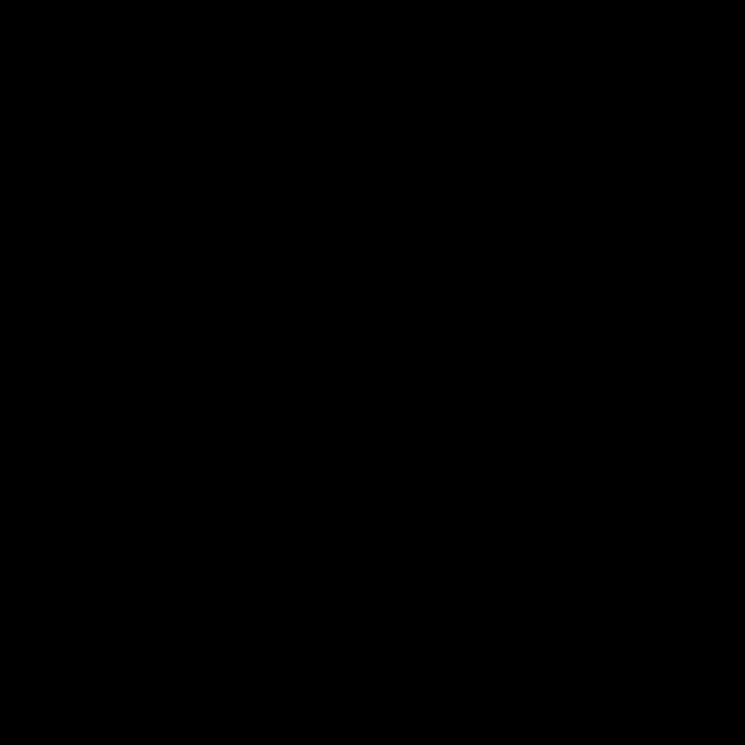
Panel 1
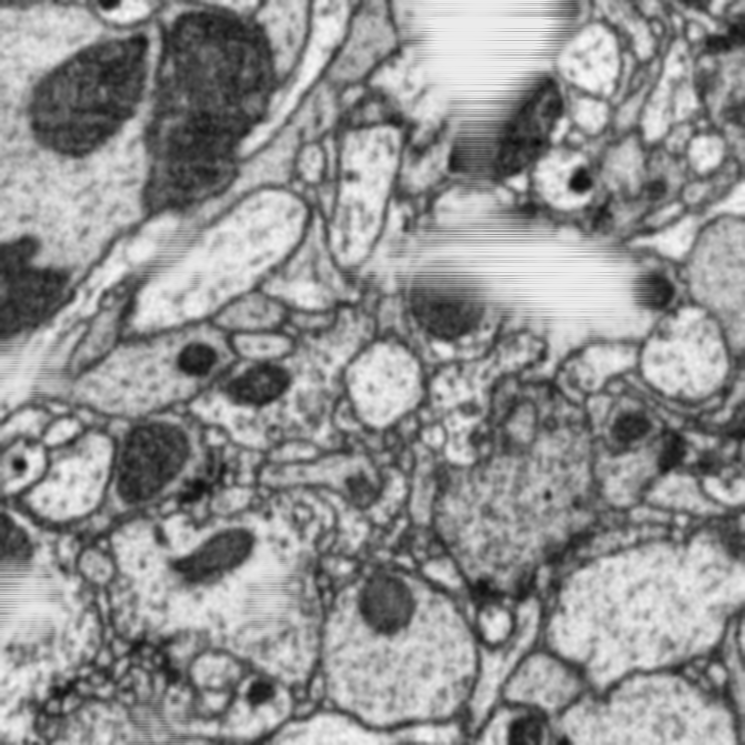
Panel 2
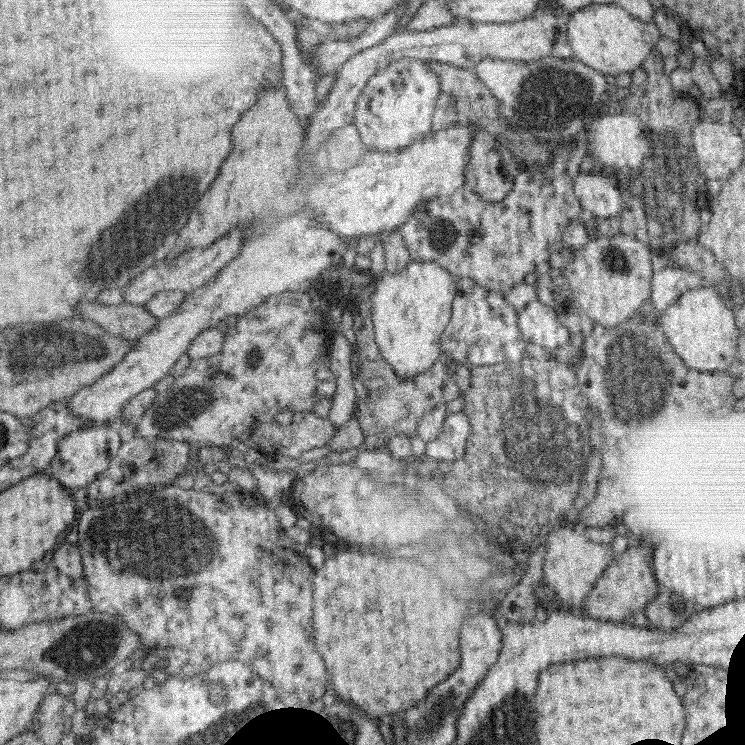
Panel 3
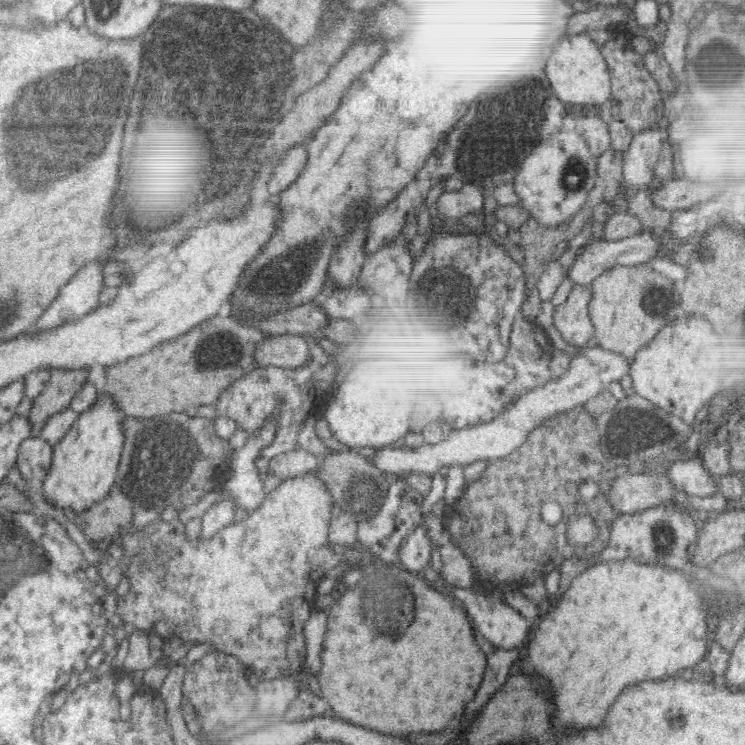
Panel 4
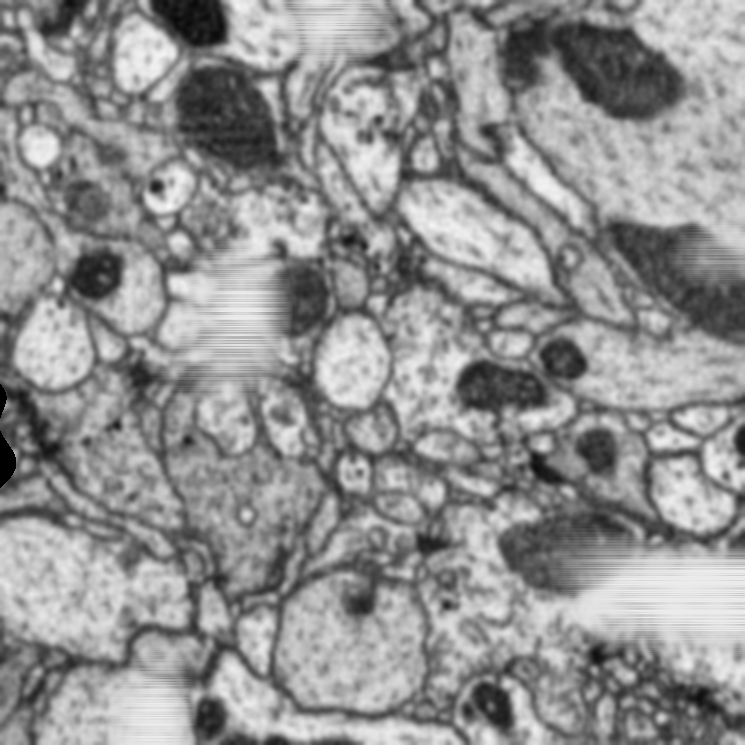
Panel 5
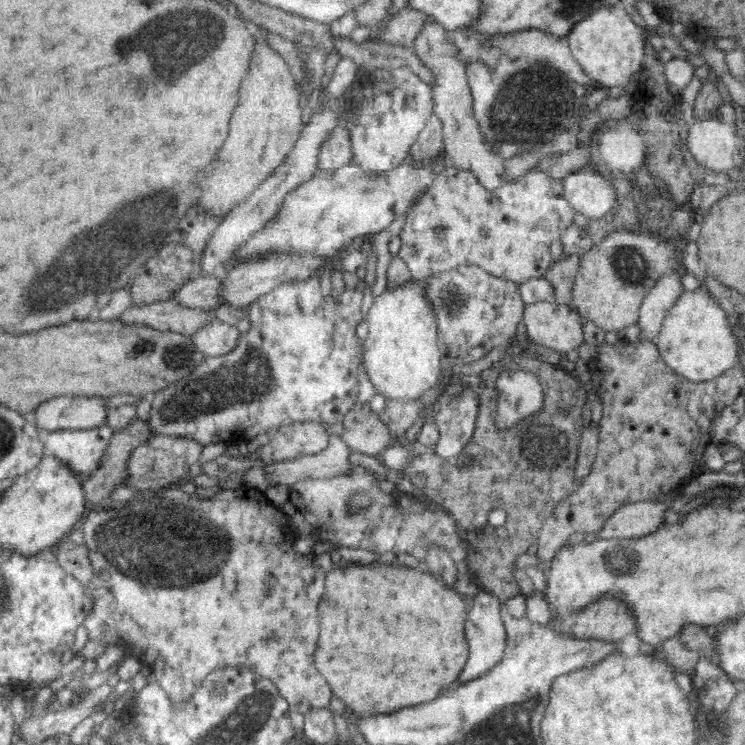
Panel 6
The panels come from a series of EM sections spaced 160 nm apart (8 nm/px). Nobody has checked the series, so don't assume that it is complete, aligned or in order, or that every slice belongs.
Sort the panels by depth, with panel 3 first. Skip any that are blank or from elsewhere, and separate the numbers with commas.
3, 6, 5, 2, 4

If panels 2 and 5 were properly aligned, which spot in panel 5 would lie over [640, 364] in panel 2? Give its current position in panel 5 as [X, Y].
[104, 364]

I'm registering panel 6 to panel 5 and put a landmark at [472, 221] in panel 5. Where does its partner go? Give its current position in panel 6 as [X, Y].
[272, 221]

